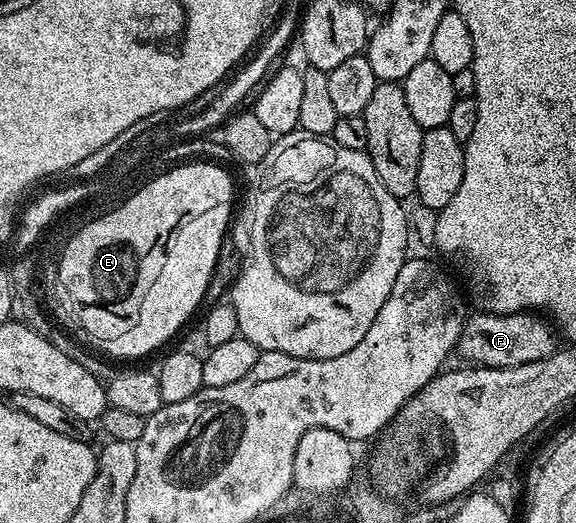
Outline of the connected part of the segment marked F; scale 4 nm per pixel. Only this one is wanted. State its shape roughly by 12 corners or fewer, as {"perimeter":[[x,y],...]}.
{"perimeter":[[529,310],[466,315],[462,361],[482,368],[539,362],[559,347]]}

